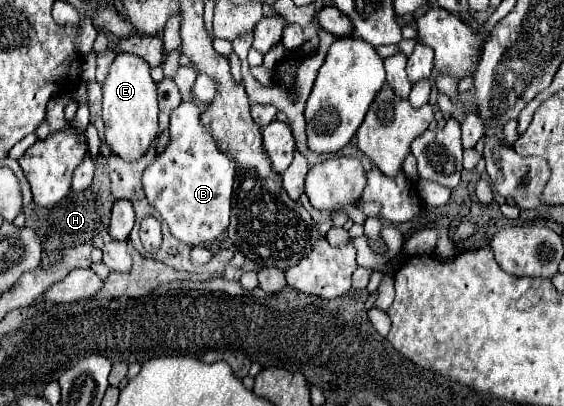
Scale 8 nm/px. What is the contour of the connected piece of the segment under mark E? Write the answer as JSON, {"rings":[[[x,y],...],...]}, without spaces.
{"rings":[[[115,53],[115,59],[103,81],[103,123],[105,141],[115,155],[125,161],[135,161],[145,155],[147,147],[159,135],[157,127],[157,85],[151,79],[151,67],[131,53]]]}

